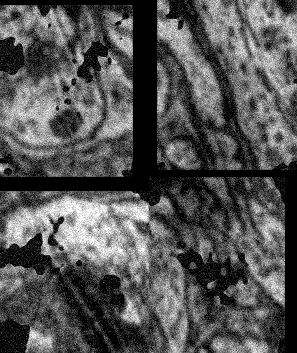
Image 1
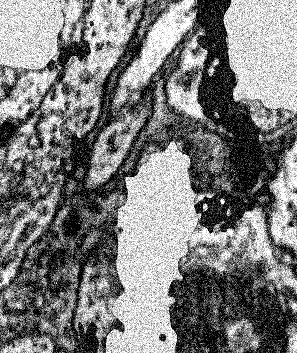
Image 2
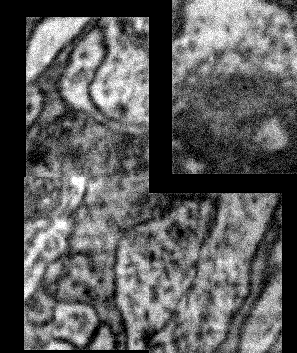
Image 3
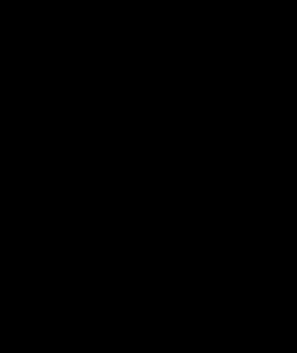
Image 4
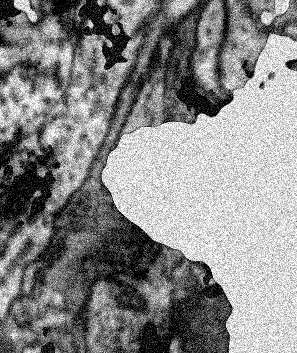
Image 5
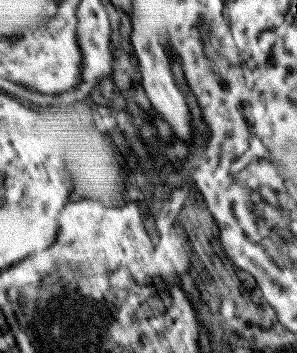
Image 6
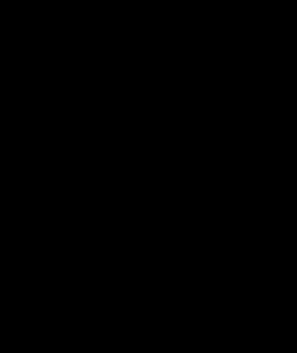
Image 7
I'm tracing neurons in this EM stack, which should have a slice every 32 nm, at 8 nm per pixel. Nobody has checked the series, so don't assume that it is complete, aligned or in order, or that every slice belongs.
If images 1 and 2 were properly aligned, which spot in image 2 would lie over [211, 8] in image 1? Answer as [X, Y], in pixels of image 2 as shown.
[121, 14]

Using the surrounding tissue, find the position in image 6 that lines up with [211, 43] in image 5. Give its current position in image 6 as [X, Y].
[98, 44]

